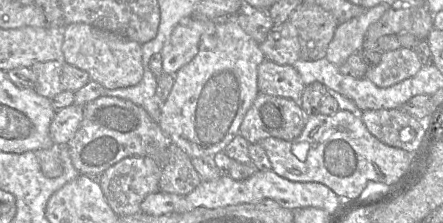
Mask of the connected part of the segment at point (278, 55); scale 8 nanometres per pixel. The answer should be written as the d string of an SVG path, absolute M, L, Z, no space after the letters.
M288 20L274 25L259 47L266 60L279 65L293 65L300 59L298 33Z

